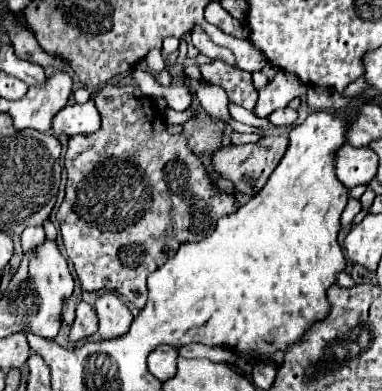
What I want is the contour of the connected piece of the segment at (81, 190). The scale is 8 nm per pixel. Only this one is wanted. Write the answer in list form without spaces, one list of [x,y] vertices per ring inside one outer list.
[[[108,84],[94,96],[94,104],[100,110],[102,126],[92,134],[72,136],[68,140],[64,162],[68,172],[66,198],[56,218],[82,290],[112,290],[128,302],[134,302],[136,308],[142,308],[148,296],[146,276],[174,256],[180,244],[206,238],[216,228],[220,216],[232,214],[238,208],[238,200],[210,182],[206,168],[192,154],[186,138],[168,134],[164,128],[164,112],[148,96],[142,96],[136,84]]]

